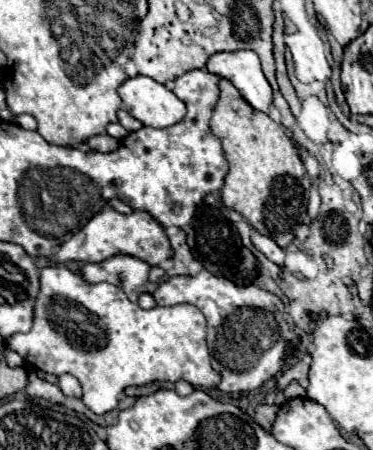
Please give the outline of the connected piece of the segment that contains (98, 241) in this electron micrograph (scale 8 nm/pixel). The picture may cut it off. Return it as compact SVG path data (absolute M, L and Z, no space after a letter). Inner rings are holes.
M105 205L101 213L97 213L79 233L75 233L67 243L63 243L57 253L53 255L53 261L65 263L65 261L87 261L87 263L101 263L117 253L133 255L143 261L147 261L151 267L161 265L165 259L171 257L171 243L165 235L163 225L153 219L147 211L135 211L131 215L117 213L111 205Z

